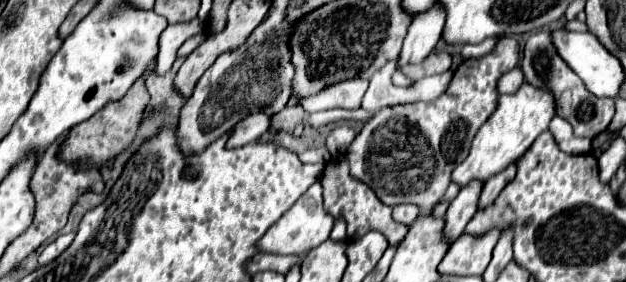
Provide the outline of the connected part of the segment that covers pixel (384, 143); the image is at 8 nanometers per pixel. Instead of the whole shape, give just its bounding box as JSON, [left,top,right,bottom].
[347,37,519,209]

